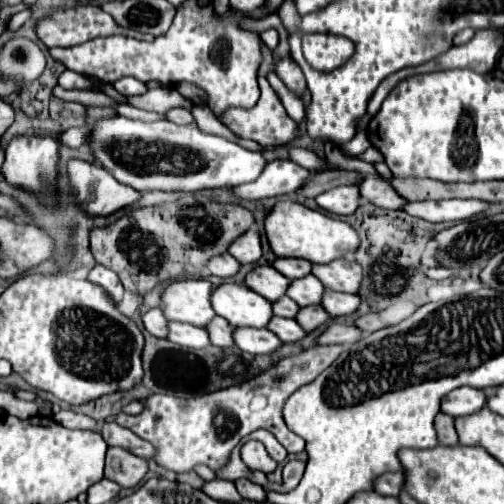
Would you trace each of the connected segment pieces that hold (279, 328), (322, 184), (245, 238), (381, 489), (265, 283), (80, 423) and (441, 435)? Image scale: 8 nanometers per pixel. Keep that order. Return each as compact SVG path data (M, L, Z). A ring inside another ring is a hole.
M272 317L272 321L266 325L266 329L276 333L276 337L280 337L280 341L284 341L284 343L298 341L306 335L306 331L300 329L300 325L294 319L282 319L282 317Z
M332 169L332 171L324 171L318 173L314 177L308 179L308 183L302 187L302 195L304 197L316 197L328 189L340 187L340 185L360 185L364 181L364 175L358 171L340 171L340 169Z
M252 227L252 229L248 229L248 233L242 233L240 237L236 237L236 241L232 241L232 245L228 247L228 253L232 257L236 257L236 261L240 261L240 263L256 263L262 255L260 235L258 235L256 227Z
M396 471L396 473L384 473L384 477L376 479L376 489L374 491L380 493L380 495L398 497L402 485L404 485L404 475L400 471Z
M270 265L254 267L244 277L244 283L246 283L246 287L250 287L258 295L266 297L268 301L280 299L282 295L286 295L286 289L288 289L288 279L282 273L278 273L274 267L270 267Z
M60 411L54 415L54 421L68 429L84 429L84 431L98 431L98 423L86 415L74 413L74 411Z
M438 413L434 417L434 425L436 425L436 435L438 435L440 445L458 445L454 417L448 417L446 413Z

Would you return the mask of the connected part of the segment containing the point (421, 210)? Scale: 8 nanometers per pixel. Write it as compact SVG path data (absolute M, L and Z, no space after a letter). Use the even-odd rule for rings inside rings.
M442 199L442 201L418 201L418 203L406 203L402 205L402 211L406 211L412 217L442 223L442 221L464 221L472 215L484 211L488 203L478 199Z

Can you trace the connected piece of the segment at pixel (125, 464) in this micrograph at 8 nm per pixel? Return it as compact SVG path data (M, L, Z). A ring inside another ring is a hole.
M109 447L105 458L104 477L116 481L120 487L136 487L148 471L148 461L142 457L136 457L120 447Z

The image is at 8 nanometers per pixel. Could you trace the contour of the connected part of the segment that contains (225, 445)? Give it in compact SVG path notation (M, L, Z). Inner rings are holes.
M314 345L280 359L270 369L258 373L242 385L232 385L232 389L220 389L216 393L204 393L194 399L150 395L144 401L144 411L141 414L133 416L121 412L115 421L134 431L144 441L152 443L156 447L156 455L152 459L176 473L190 471L198 463L208 465L212 471L220 469L228 461L230 451L240 443L240 439L256 429L270 431L288 449L288 453L300 453L304 451L304 439L286 427L282 419L284 401L296 389L314 381L316 375L330 367L340 351L342 345Z

